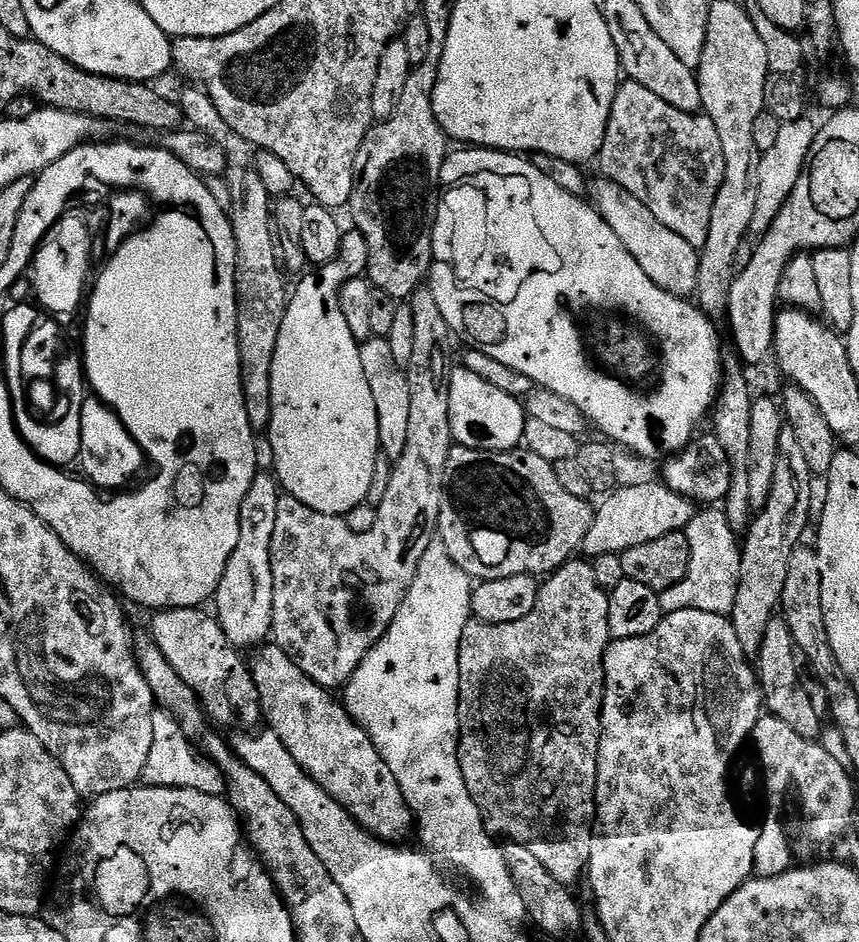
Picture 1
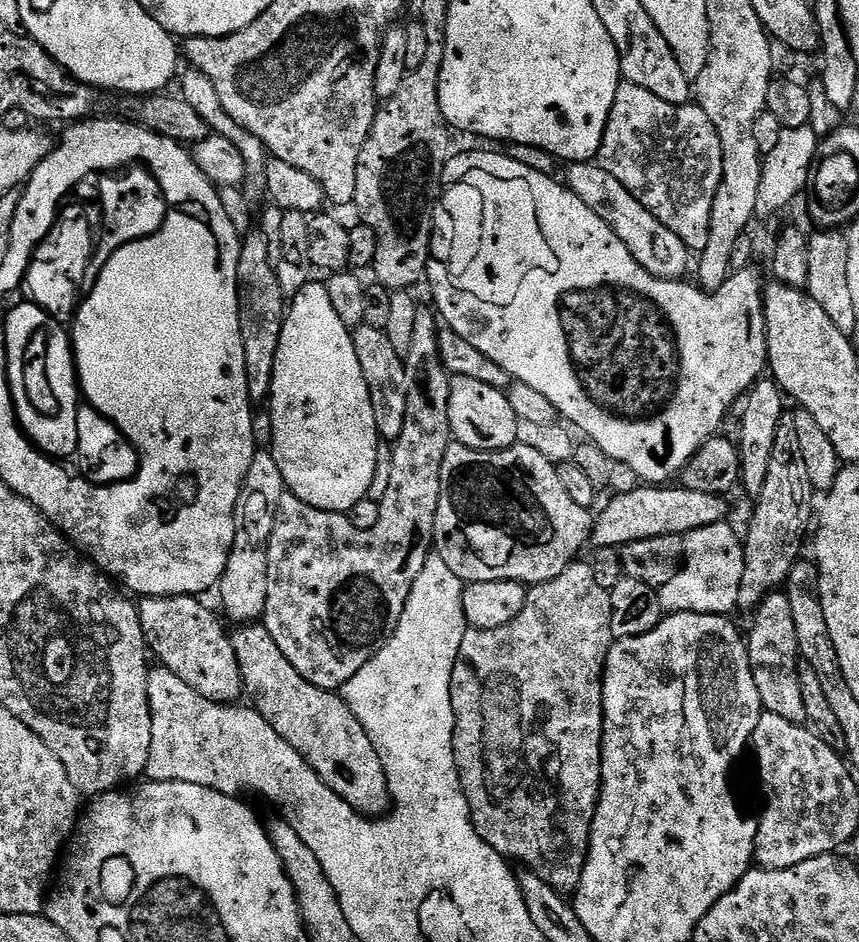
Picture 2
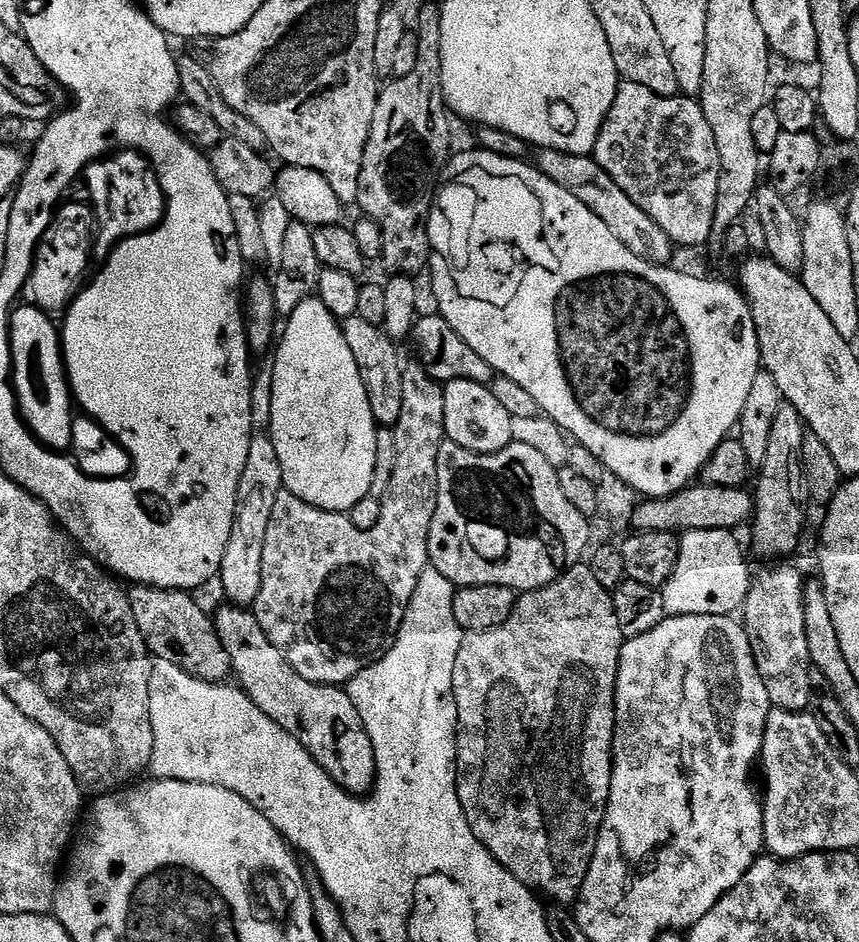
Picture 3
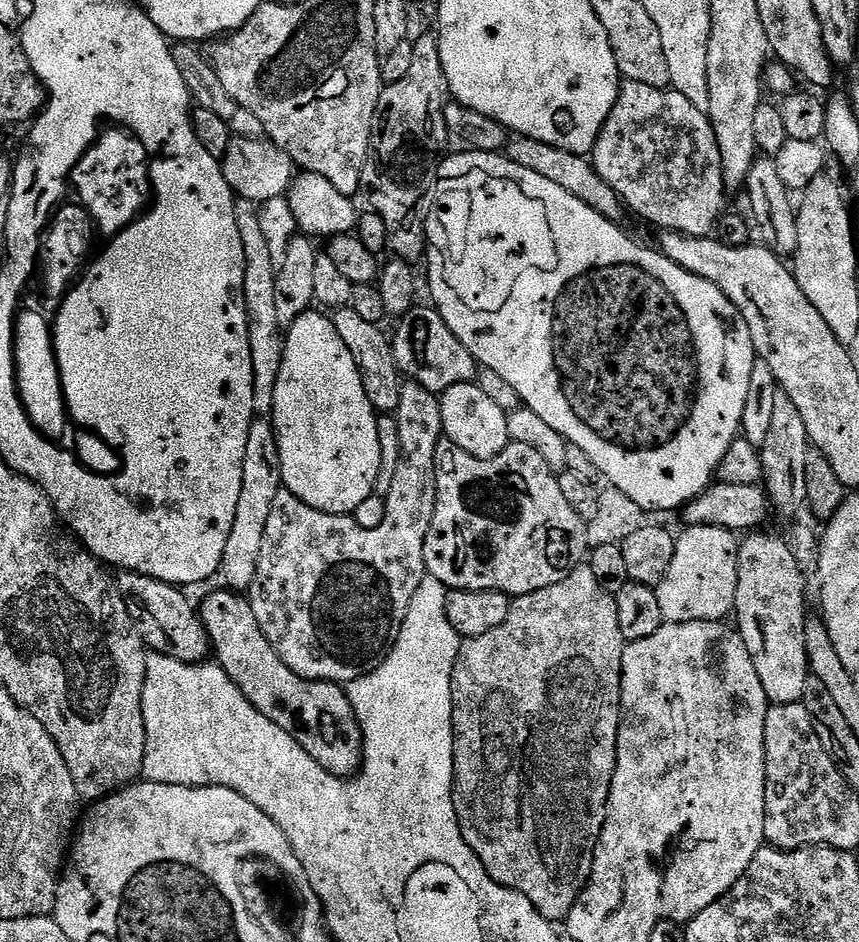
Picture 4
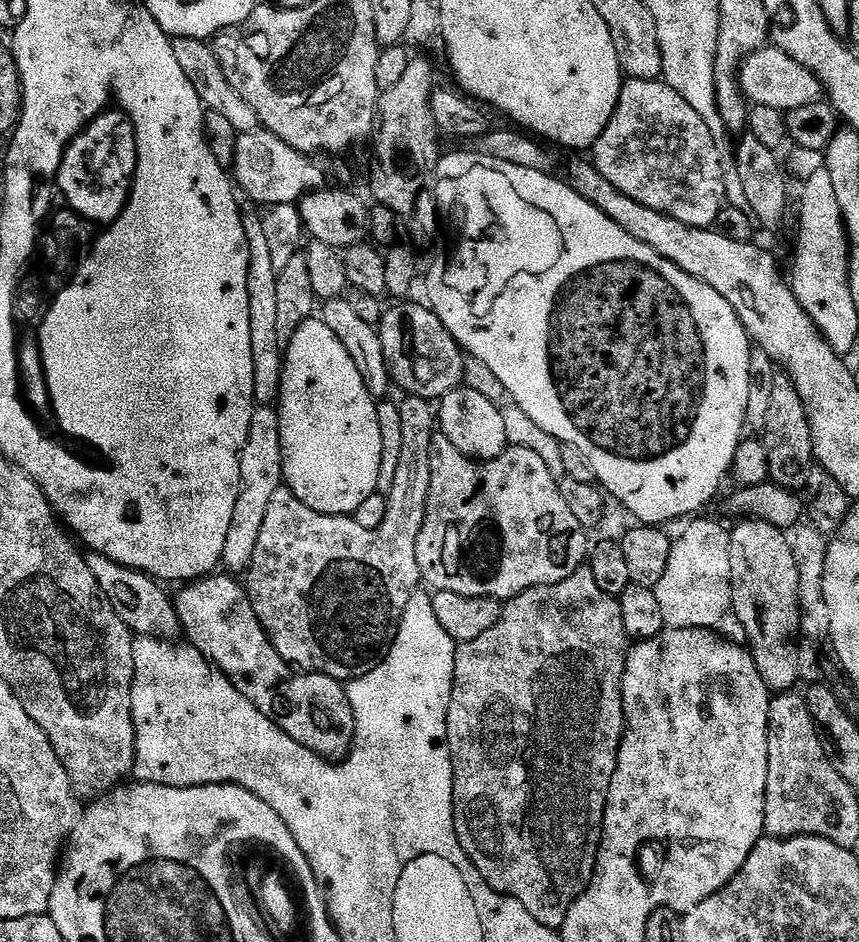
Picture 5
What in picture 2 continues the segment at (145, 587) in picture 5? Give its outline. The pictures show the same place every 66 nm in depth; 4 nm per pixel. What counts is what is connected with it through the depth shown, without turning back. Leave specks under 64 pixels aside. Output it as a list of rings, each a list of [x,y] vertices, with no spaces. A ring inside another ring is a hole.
[[[150,596],[139,601],[138,607],[140,609],[140,621],[142,622],[142,630],[144,631],[144,640],[148,644],[151,655],[160,659],[159,663],[171,670],[178,678],[182,678],[182,682],[186,682],[186,686],[190,686],[190,690],[194,690],[202,698],[206,698],[215,704],[230,704],[235,705],[239,696],[245,695],[244,679],[242,678],[242,670],[238,666],[238,658],[234,654],[234,646],[232,645],[232,637],[229,629],[224,629],[220,625],[221,617],[211,612],[206,605],[203,604],[203,599],[195,596]]]

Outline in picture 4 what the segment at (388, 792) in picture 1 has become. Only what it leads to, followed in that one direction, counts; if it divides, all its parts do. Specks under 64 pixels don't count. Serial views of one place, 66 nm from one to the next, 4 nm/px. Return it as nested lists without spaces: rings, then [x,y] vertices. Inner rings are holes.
[[[236,590],[223,591],[210,593],[198,611],[211,651],[224,673],[270,722],[282,726],[318,766],[335,776],[356,775],[362,763],[364,736],[347,691],[326,680],[307,680],[294,674],[262,634],[262,626],[258,626],[258,618],[254,618],[247,595]]]

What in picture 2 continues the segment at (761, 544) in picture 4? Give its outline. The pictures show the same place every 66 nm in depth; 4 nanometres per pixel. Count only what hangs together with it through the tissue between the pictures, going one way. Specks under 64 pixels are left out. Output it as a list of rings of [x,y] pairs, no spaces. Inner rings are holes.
[[[780,590],[770,593],[754,610],[752,618],[752,629],[746,632],[746,643],[754,686],[758,686],[764,712],[778,714],[778,718],[786,718],[786,722],[807,725],[806,701],[802,698],[800,685],[802,657],[798,629],[794,626],[794,613],[787,595]]]

